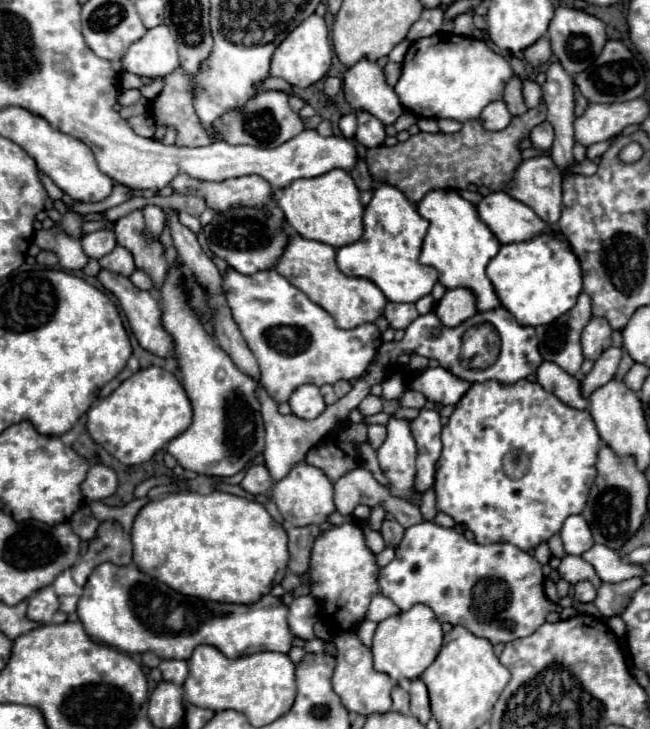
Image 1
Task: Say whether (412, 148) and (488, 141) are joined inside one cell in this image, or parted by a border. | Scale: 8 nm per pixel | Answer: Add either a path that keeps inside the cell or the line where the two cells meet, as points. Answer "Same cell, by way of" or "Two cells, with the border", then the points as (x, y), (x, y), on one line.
Same cell, by way of (450, 160)

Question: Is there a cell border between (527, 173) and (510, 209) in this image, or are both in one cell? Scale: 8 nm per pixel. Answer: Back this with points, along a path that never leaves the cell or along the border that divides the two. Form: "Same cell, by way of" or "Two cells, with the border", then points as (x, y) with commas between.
Two cells, with the border (507, 192), (512, 198), (520, 200), (520, 202), (532, 208), (544, 222), (547, 222), (555, 229)

